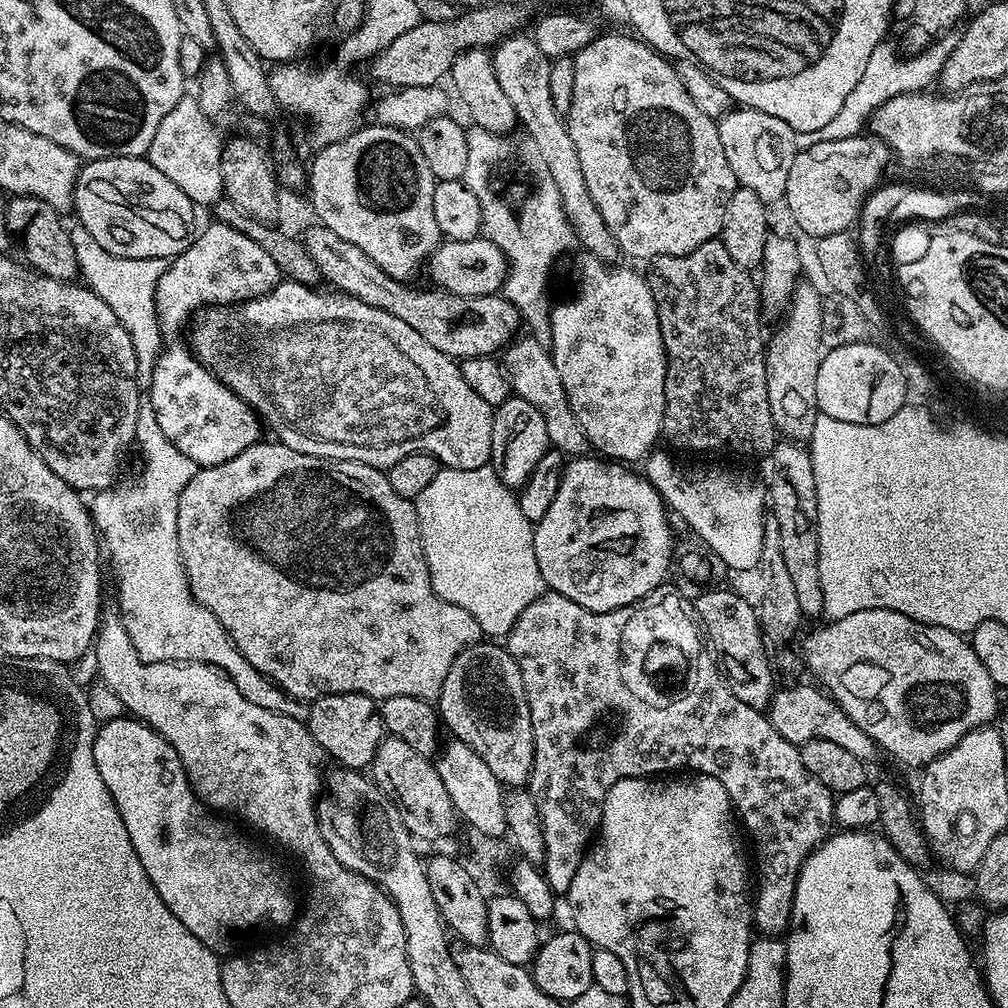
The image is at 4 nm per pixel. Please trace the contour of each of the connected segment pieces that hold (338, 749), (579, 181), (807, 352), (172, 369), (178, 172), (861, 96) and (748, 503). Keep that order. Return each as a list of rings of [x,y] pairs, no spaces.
[[[353,692],[330,694],[311,701],[306,723],[308,733],[318,742],[321,753],[325,757],[333,756],[339,767],[353,770],[364,770],[371,765],[386,735],[377,701],[371,700],[366,694]]]
[[[524,35],[505,36],[491,49],[494,74],[498,74],[498,82],[506,98],[510,98],[510,103],[514,105],[519,127],[524,127],[523,135],[538,146],[538,154],[542,154],[542,159],[546,161],[550,178],[554,178],[554,186],[558,186],[558,194],[562,198],[562,210],[576,232],[576,244],[600,260],[615,261],[615,256],[621,255],[620,247],[616,245],[614,234],[610,234],[606,222],[602,222],[602,214],[598,214],[598,206],[594,206],[590,190],[586,190],[586,178],[582,174],[582,166],[578,166],[578,150],[574,150],[565,117],[554,110],[554,94],[550,94],[552,60],[538,48],[531,35]]]
[[[797,283],[786,305],[776,333],[766,340],[766,398],[770,402],[770,414],[781,437],[797,442],[811,441],[814,422],[818,415],[818,366],[822,355],[822,314],[824,297],[808,283]]]
[[[212,222],[202,232],[193,239],[185,252],[172,257],[166,274],[158,278],[156,317],[160,323],[162,347],[152,371],[152,381],[146,386],[146,400],[154,410],[154,418],[158,418],[158,426],[162,426],[162,434],[166,434],[166,438],[170,438],[170,442],[174,442],[174,446],[178,446],[178,450],[182,450],[182,454],[186,454],[186,458],[193,460],[200,468],[213,468],[222,462],[230,462],[230,458],[242,454],[242,450],[261,443],[262,421],[256,415],[256,409],[228,389],[227,384],[223,384],[196,359],[186,347],[185,341],[184,344],[180,341],[180,327],[191,318],[192,312],[194,316],[209,306],[235,306],[265,296],[281,283],[282,273],[278,266],[274,266],[274,258],[270,258],[270,254],[266,254],[246,234],[219,222]]]
[[[195,98],[182,99],[178,102],[178,106],[174,106],[174,110],[170,110],[170,114],[166,114],[166,118],[162,118],[162,122],[158,126],[158,134],[154,134],[154,142],[150,149],[152,165],[158,170],[162,170],[162,174],[166,174],[166,178],[170,178],[170,182],[174,182],[174,186],[181,188],[186,194],[186,198],[190,198],[192,203],[197,206],[203,206],[203,204],[212,206],[224,196],[222,154],[226,140],[225,137],[220,137],[216,124],[217,121],[205,114]]]
[[[891,42],[874,46],[874,54],[870,54],[870,59],[866,62],[866,70],[862,73],[862,78],[858,78],[854,90],[850,90],[846,102],[842,102],[842,110],[838,110],[838,114],[834,114],[834,118],[830,118],[830,122],[826,122],[826,126],[822,126],[817,132],[799,133],[799,143],[807,146],[857,135],[863,129],[860,127],[863,124],[865,127],[871,121],[874,110],[878,110],[878,106],[882,106],[882,102],[890,102],[890,98],[894,98],[898,94],[925,91],[929,87],[928,83],[931,80],[933,83],[939,77],[943,65],[944,56],[936,44],[908,57],[899,56]]]
[[[656,450],[647,457],[648,476],[664,480],[664,500],[700,535],[700,540],[736,572],[759,569],[762,558],[766,493],[759,483],[724,468],[683,468],[666,453]]]

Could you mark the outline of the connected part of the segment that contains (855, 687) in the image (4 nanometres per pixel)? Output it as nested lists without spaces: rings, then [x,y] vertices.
[[[863,608],[854,614],[846,614],[846,618],[841,620],[824,622],[821,628],[814,629],[805,638],[802,660],[806,668],[808,664],[809,670],[817,676],[815,679],[823,685],[828,695],[839,704],[840,709],[859,728],[866,730],[866,734],[870,734],[870,738],[875,742],[877,749],[884,751],[885,748],[894,759],[901,760],[904,764],[917,764],[917,766],[929,764],[934,758],[946,754],[946,750],[953,748],[966,734],[970,734],[976,728],[991,725],[998,716],[998,707],[996,708],[998,686],[990,678],[990,674],[986,674],[986,666],[982,666],[982,662],[978,662],[978,654],[974,654],[971,643],[961,633],[954,630],[946,630],[942,626],[923,624],[917,620],[911,620],[906,618],[906,614],[898,614],[889,608]]]

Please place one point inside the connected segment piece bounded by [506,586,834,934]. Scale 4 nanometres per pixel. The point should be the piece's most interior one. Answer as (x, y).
(634, 691)

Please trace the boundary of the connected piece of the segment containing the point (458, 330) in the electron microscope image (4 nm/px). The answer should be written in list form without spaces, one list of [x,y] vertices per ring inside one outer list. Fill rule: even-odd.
[[[319,222],[304,232],[302,241],[310,258],[314,258],[321,277],[325,281],[329,280],[332,283],[329,285],[335,291],[345,292],[348,296],[366,302],[369,310],[386,310],[386,314],[402,318],[402,322],[406,322],[406,326],[411,326],[413,330],[418,330],[418,334],[422,334],[422,338],[426,338],[434,350],[442,350],[442,354],[457,361],[469,360],[475,356],[495,357],[521,331],[520,312],[503,295],[463,296],[450,294],[435,286],[408,288],[412,286],[386,274],[386,270],[366,258],[366,254],[362,254],[354,242],[338,238],[334,230],[325,228]]]

